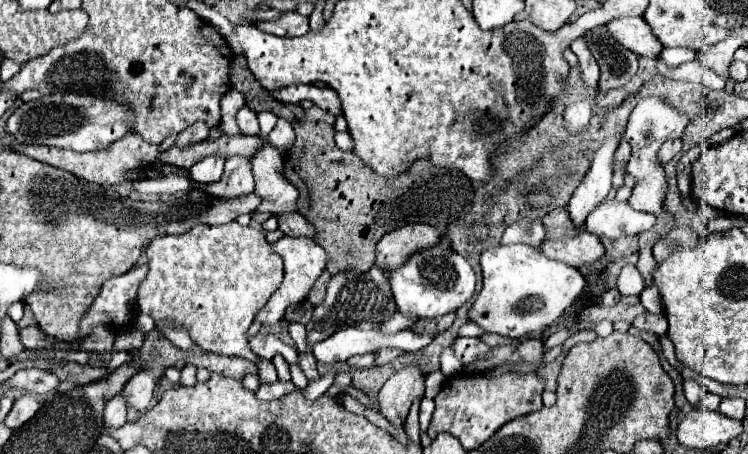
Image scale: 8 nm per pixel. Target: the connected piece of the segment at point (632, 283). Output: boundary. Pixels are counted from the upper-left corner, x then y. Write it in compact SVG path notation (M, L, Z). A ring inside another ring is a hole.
M628 264L628 266L624 266L622 272L620 272L620 276L618 276L618 280L616 280L616 288L618 288L620 294L624 294L624 296L630 296L630 294L636 294L636 296L638 296L638 294L644 290L644 278L640 276L640 272L638 272L636 266Z

